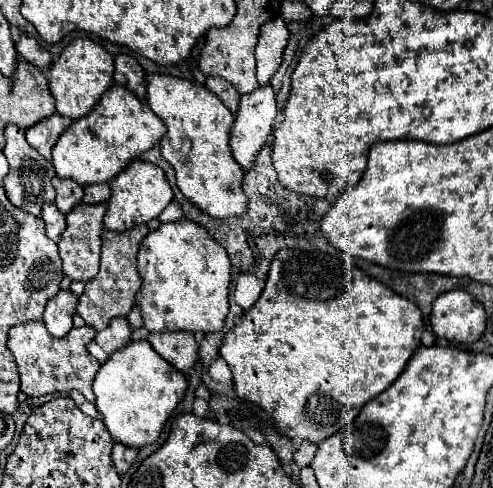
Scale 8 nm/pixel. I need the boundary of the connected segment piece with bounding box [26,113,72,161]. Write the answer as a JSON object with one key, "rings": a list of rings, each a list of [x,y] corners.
{"rings":[[[54,113],[54,115],[50,115],[48,119],[44,119],[44,121],[36,123],[34,127],[26,129],[26,141],[28,141],[46,161],[50,161],[50,151],[52,151],[54,143],[58,141],[60,133],[64,133],[70,123],[72,123],[72,119]]]}

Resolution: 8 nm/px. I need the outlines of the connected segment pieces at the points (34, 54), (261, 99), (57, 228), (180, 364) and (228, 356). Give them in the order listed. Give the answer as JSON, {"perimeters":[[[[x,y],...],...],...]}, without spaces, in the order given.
{"perimeters":[[[[24,33],[20,35],[20,39],[16,43],[16,51],[26,63],[32,63],[42,71],[46,71],[50,67],[50,63],[52,63],[52,55],[34,37],[28,37]]],[[[270,85],[242,95],[240,109],[230,133],[230,147],[234,159],[244,171],[252,167],[260,149],[270,141],[276,115],[278,107],[274,89]]],[[[46,203],[42,207],[42,219],[46,223],[46,235],[52,239],[52,241],[58,241],[62,231],[66,229],[66,217],[56,209],[54,203]]],[[[150,333],[148,343],[162,359],[182,373],[188,373],[188,369],[198,361],[198,343],[192,333]]],[[[282,249],[282,251],[276,253],[276,257],[274,257],[274,261],[270,265],[266,287],[264,287],[260,299],[254,303],[254,307],[250,311],[246,311],[242,315],[242,321],[232,331],[226,333],[224,343],[220,347],[220,355],[228,363],[232,375],[234,375],[234,391],[236,391],[236,395],[240,399],[246,399],[250,403],[260,405],[274,419],[278,433],[286,435],[288,439],[304,439],[304,441],[310,441],[310,443],[320,443],[320,441],[328,439],[330,435],[334,435],[336,431],[340,431],[342,427],[346,427],[372,397],[380,395],[386,387],[390,387],[396,381],[396,377],[404,371],[408,359],[420,347],[422,331],[424,331],[422,311],[416,307],[416,303],[396,295],[386,285],[382,285],[376,279],[372,279],[370,275],[366,275],[362,269],[352,267],[348,263],[342,263],[342,261],[330,257],[330,255],[324,255],[324,253]]]]}

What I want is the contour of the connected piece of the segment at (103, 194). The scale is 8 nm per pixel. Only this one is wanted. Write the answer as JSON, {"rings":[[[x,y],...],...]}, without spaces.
{"rings":[[[92,183],[84,187],[84,203],[88,205],[98,205],[106,203],[110,199],[110,185],[108,183]]]}

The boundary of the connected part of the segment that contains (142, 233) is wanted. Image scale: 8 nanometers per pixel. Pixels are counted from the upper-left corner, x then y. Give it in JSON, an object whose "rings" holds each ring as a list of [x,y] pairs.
{"rings":[[[146,225],[132,227],[128,231],[108,231],[102,233],[102,259],[98,275],[86,283],[86,291],[78,299],[78,315],[92,325],[96,331],[102,331],[114,317],[126,317],[134,307],[134,297],[140,289],[140,275],[136,271],[136,255],[142,239],[148,235]]]}

